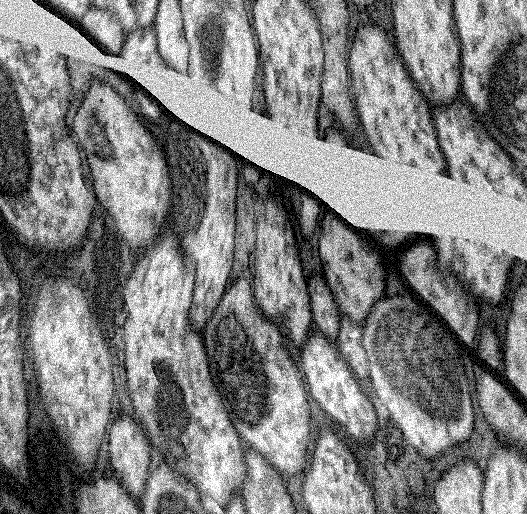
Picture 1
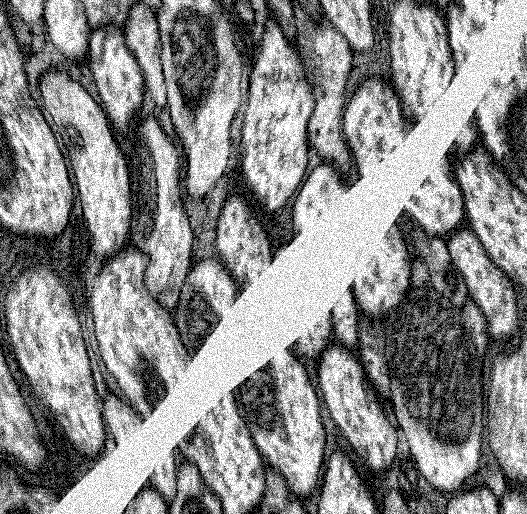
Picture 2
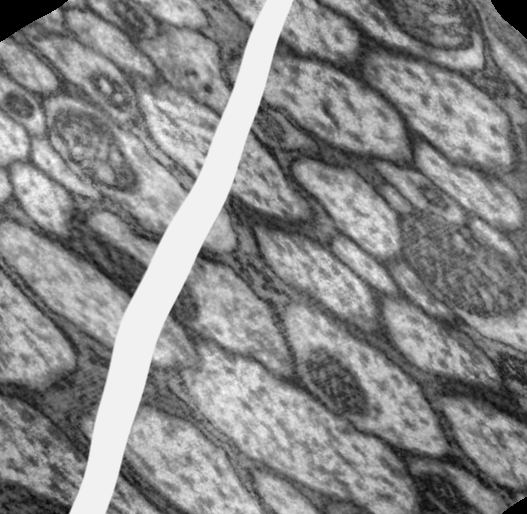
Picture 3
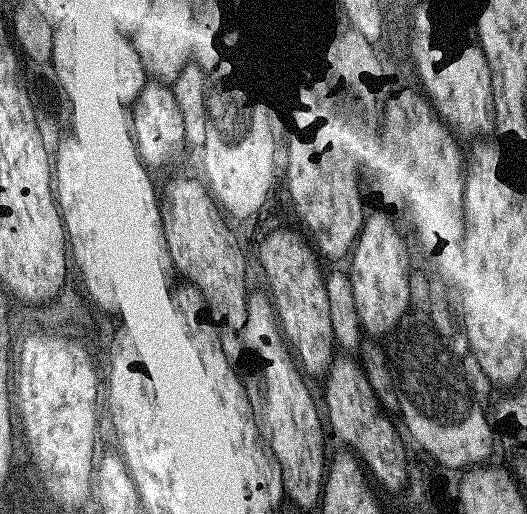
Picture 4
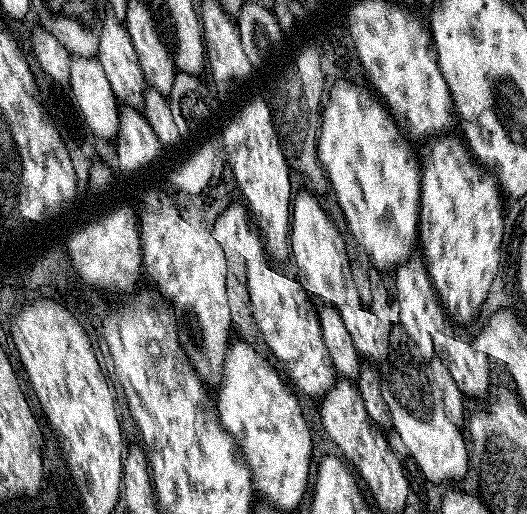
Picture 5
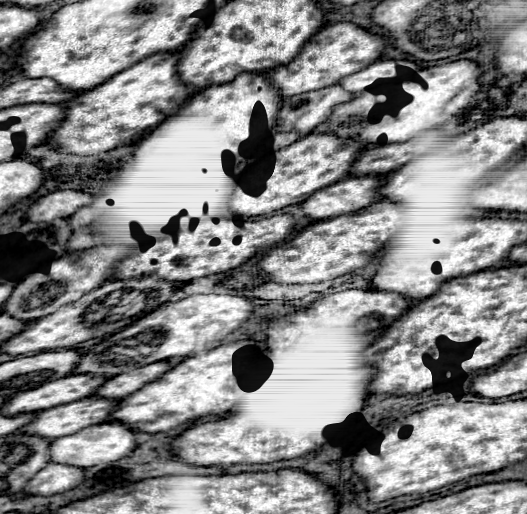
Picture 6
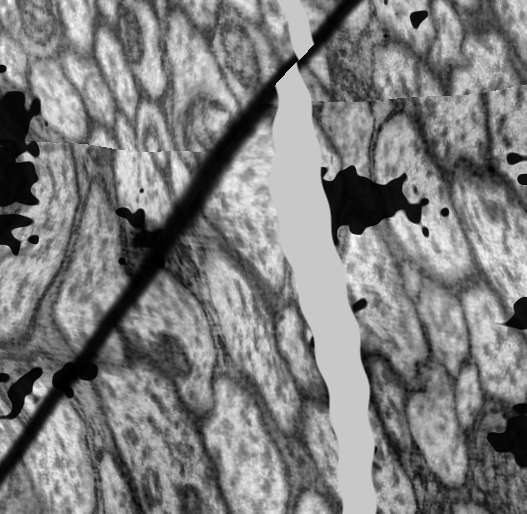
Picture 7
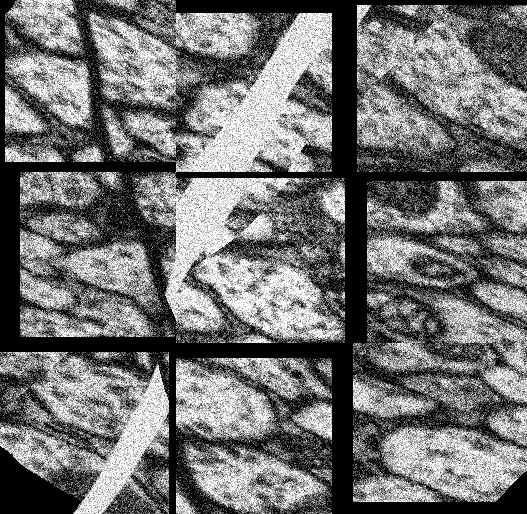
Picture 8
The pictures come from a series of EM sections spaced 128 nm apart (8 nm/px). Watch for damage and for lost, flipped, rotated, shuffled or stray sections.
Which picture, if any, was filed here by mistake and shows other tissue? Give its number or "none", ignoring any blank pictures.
none

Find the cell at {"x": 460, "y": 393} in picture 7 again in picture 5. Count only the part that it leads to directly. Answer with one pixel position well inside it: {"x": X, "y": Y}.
{"x": 452, "y": 393}

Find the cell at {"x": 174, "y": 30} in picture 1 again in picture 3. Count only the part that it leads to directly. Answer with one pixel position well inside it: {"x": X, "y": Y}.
{"x": 48, "y": 160}

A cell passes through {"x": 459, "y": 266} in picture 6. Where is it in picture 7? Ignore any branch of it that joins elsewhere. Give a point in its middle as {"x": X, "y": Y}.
{"x": 252, "y": 476}

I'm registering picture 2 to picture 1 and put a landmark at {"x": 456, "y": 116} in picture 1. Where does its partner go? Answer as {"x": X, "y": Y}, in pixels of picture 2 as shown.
{"x": 476, "y": 152}

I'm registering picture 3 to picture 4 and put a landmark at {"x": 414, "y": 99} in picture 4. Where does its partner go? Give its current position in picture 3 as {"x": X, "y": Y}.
{"x": 294, "y": 72}

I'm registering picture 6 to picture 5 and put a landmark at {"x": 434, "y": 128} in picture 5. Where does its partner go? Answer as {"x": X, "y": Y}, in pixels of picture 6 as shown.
{"x": 164, "y": 75}

